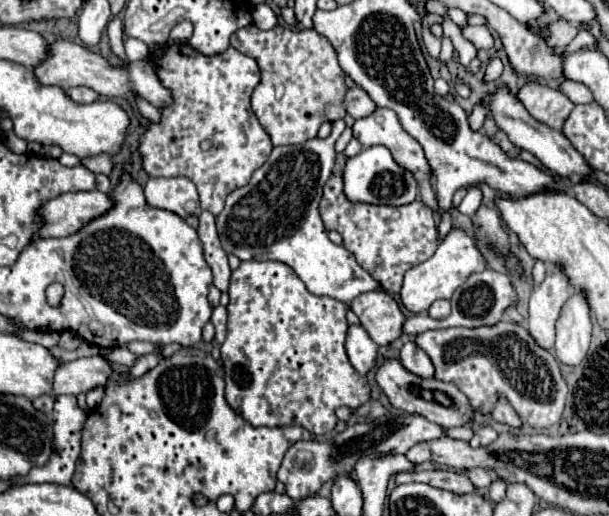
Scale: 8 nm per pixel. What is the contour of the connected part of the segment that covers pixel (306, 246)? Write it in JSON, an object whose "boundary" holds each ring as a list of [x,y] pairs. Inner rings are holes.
{"boundary":[[[310,139],[300,145],[282,145],[274,147],[266,163],[254,171],[250,183],[246,187],[240,187],[232,191],[226,199],[224,211],[216,217],[216,229],[222,243],[222,249],[230,255],[236,255],[242,261],[280,261],[294,269],[294,273],[304,281],[306,289],[314,295],[328,295],[332,299],[338,299],[342,303],[350,303],[356,295],[374,291],[378,287],[378,281],[374,281],[368,271],[364,271],[354,255],[346,251],[344,247],[334,245],[328,239],[328,231],[322,225],[322,219],[318,215],[318,201],[322,195],[322,185],[328,181],[332,167],[334,167],[334,139]]]}

